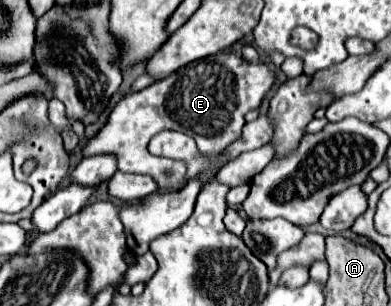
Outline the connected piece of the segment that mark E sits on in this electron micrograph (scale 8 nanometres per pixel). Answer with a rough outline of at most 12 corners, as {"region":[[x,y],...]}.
{"region":[[233,52],[127,94],[85,156],[161,186],[183,162],[155,158],[161,130],[203,154],[241,138],[275,74]]}

